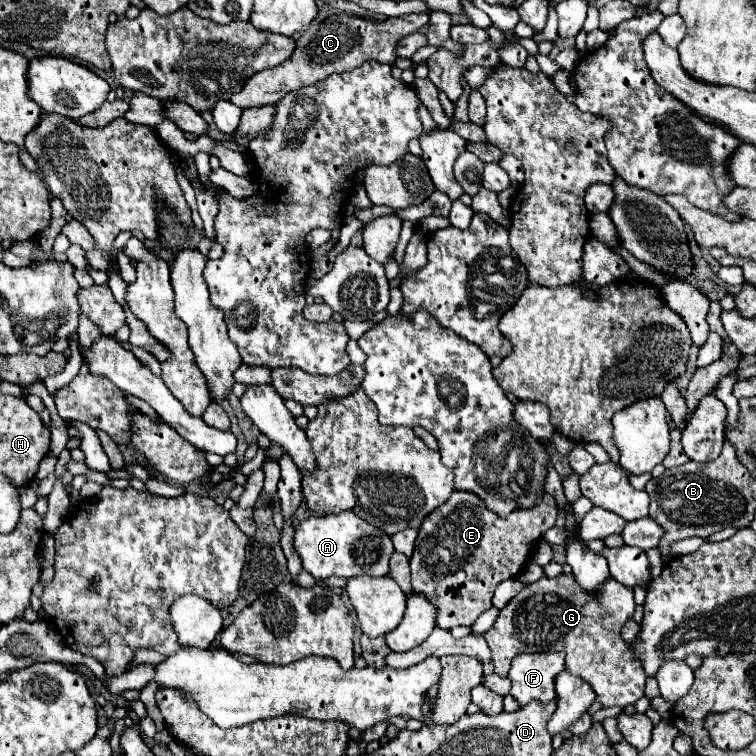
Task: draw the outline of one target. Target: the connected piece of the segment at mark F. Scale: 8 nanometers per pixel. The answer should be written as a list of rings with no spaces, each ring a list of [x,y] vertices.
[[[564,652],[554,654],[520,654],[512,660],[508,678],[512,682],[510,694],[518,706],[532,700],[542,704],[556,698],[554,678],[564,670]]]

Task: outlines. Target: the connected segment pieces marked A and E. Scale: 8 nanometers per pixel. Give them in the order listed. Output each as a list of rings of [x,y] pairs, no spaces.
[[[340,512],[330,516],[310,516],[300,522],[294,532],[294,548],[302,558],[302,566],[316,580],[328,576],[352,578],[360,574],[386,576],[390,572],[390,556],[394,552],[392,540],[380,528],[364,522],[354,512]]]
[[[454,490],[452,496],[440,508],[436,508],[424,518],[418,540],[416,540],[416,552],[410,558],[412,588],[414,592],[428,596],[436,604],[438,608],[436,626],[446,628],[446,630],[454,626],[472,626],[480,614],[492,608],[492,596],[494,596],[496,586],[520,574],[520,570],[530,560],[538,544],[536,540],[540,540],[546,534],[546,530],[554,526],[556,516],[558,516],[556,500],[546,492],[536,506],[528,510],[514,510],[502,518],[494,514],[492,510],[488,510],[484,500],[480,496],[474,496],[474,492]]]

